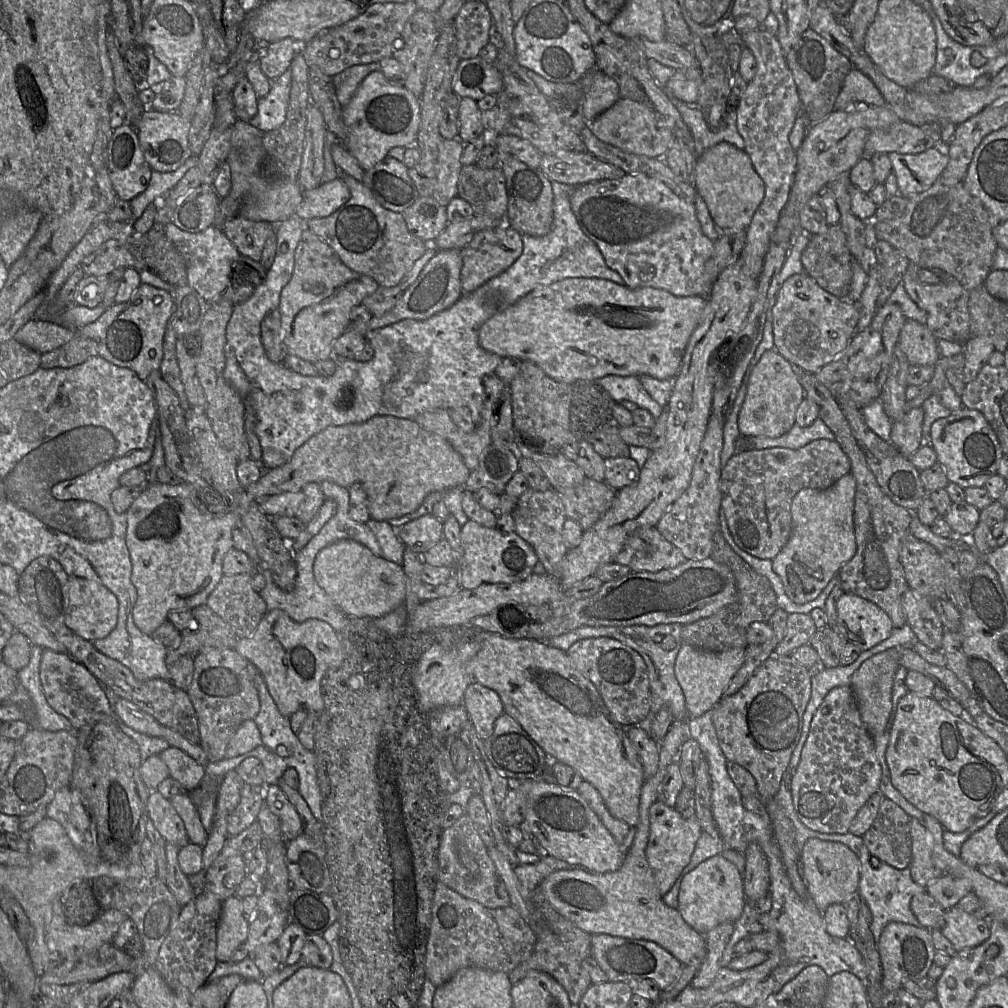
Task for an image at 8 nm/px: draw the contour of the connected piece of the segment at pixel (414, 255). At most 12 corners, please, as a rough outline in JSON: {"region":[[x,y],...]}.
{"region":[[363,181],[306,228],[351,270],[399,285],[428,243]]}

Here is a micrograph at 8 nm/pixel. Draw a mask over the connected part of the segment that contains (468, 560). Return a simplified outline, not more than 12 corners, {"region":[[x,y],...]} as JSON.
{"region":[[468,520],[455,564],[462,589],[521,581],[538,557],[516,533]]}

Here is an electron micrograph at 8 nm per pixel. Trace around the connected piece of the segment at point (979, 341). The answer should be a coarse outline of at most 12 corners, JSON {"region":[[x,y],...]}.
{"region":[[971,335],[964,343],[963,381],[973,381],[995,351],[985,336]]}

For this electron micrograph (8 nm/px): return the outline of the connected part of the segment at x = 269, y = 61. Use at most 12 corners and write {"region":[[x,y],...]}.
{"region":[[290,38],[259,44],[260,69],[274,80],[296,56]]}

